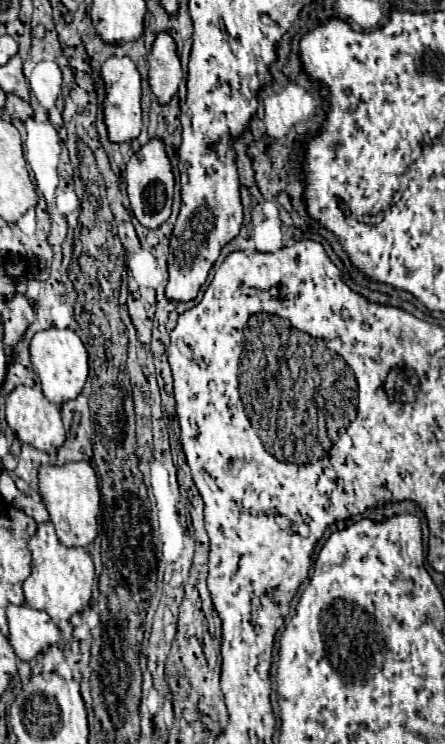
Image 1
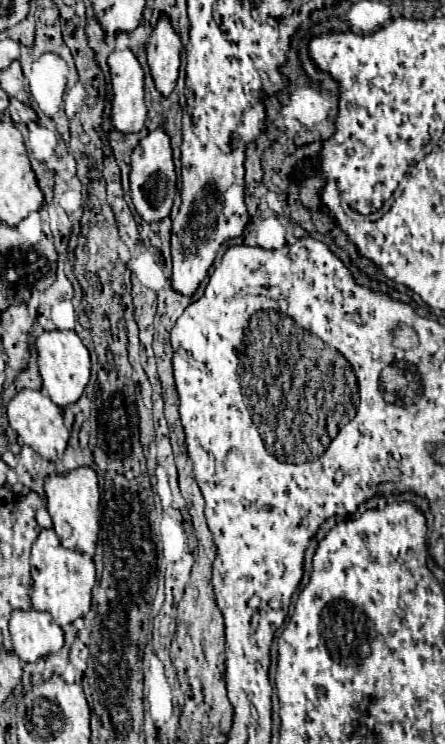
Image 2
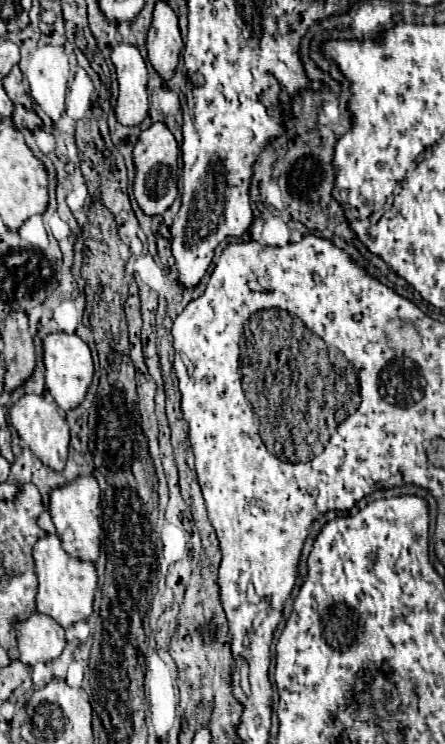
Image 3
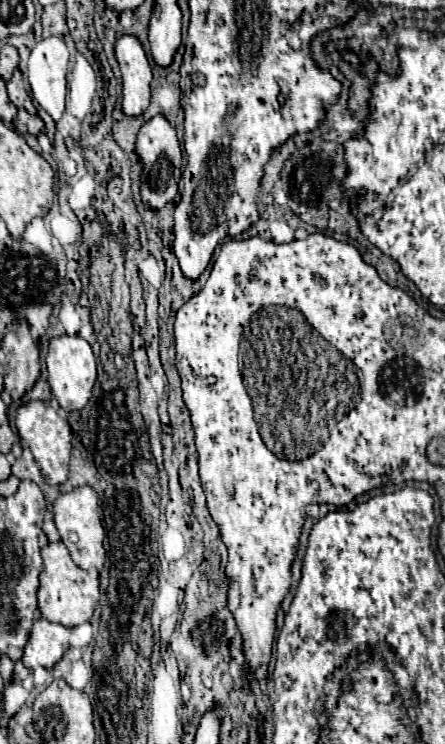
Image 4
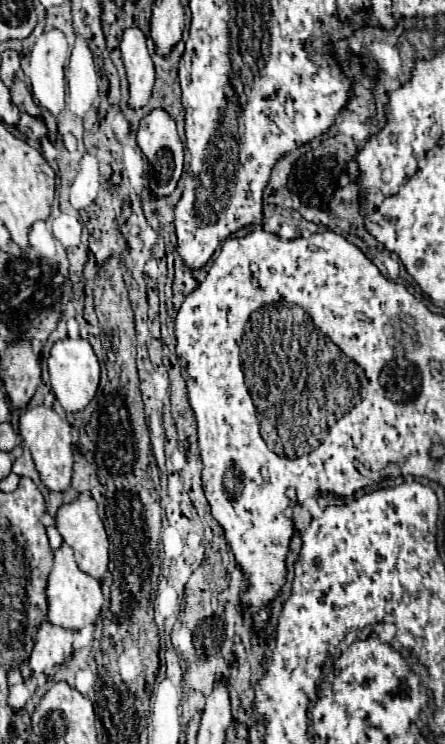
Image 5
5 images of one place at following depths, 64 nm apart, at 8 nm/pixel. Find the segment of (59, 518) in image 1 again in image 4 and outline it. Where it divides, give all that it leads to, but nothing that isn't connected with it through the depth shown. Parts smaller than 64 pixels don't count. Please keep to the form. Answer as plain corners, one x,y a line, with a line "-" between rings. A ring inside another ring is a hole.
76,488
68,494
60,494
54,502
54,524
62,536
62,542
68,546
72,560
84,570
102,570
106,550
104,550
104,526
98,514
98,496
92,488

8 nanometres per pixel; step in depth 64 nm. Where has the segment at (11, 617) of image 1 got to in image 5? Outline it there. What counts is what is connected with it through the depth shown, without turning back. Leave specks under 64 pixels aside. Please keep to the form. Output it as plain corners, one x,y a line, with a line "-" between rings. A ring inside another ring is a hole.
42,622
28,664
34,672
42,672
50,678
56,666
62,666
72,658
72,652
72,632
50,622

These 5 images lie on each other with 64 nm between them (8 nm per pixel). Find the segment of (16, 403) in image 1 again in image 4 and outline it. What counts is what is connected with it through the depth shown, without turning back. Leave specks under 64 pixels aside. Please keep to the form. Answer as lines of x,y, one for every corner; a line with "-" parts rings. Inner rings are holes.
28,402
22,404
16,412
16,428
20,438
28,444
28,448
32,450
32,456
36,460
36,464
40,466
40,472
44,476
44,480
50,486
58,486
64,484
68,480
68,462
70,462
70,450
72,450
72,432
70,426
66,422
66,418
50,404
46,402

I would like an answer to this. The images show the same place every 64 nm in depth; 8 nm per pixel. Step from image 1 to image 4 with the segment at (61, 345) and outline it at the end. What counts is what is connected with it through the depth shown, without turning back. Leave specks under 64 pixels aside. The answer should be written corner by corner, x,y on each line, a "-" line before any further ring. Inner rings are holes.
68,334
52,338
46,356
46,366
48,366
48,382
52,386
52,394
58,400
60,408
66,412
82,410
88,404
92,388
96,384
96,358
90,344
80,336
68,336

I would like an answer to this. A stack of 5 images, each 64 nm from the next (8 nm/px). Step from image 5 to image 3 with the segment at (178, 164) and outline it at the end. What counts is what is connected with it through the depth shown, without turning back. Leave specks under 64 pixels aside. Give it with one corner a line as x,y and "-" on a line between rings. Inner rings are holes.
154,122
150,128
140,132
134,148
134,166
134,196
142,212
148,216
164,214
178,194
178,144
164,122

